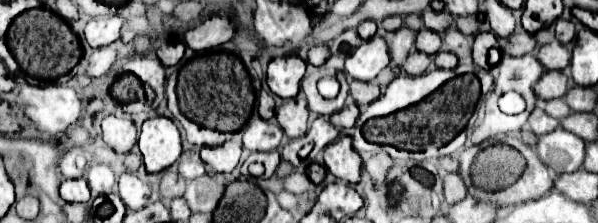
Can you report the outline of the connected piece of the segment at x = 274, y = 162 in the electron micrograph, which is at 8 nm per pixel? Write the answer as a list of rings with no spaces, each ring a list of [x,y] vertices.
[[[273,150],[273,152],[251,152],[251,156],[241,164],[241,174],[247,178],[249,176],[249,166],[251,164],[263,164],[263,168],[265,168],[265,172],[263,172],[263,176],[261,178],[269,178],[269,176],[273,176],[275,174],[275,170],[277,170],[277,166],[279,166],[279,162],[281,162],[281,156],[279,156],[279,152],[277,150]]]

